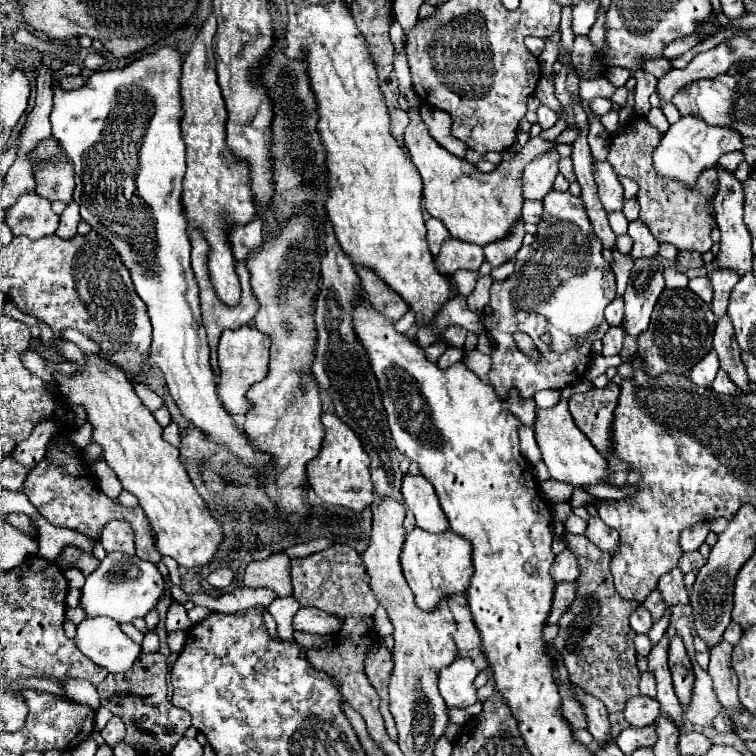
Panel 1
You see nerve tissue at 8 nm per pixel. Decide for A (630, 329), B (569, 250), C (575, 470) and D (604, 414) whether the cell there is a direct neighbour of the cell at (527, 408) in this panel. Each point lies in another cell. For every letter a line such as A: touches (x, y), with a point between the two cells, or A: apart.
A: apart
B: touches (518, 395)
C: touches (536, 418)
D: apart

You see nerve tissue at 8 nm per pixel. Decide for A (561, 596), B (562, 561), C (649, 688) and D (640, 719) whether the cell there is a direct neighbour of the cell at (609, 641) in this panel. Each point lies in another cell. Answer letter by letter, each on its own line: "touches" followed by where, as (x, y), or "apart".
A: touches (573, 601)
B: touches (577, 560)
C: touches (638, 684)
D: touches (628, 701)

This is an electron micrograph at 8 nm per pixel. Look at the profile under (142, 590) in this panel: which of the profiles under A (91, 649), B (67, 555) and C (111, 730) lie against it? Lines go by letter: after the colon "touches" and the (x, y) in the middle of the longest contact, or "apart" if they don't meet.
A: touches (106, 617)
B: touches (94, 569)
C: apart

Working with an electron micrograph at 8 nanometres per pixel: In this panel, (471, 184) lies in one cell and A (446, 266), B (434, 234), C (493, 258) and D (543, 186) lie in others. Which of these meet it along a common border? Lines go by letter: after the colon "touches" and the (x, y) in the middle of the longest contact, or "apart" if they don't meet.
A: touches (466, 241)
B: touches (443, 224)
C: touches (503, 240)
D: touches (525, 165)

